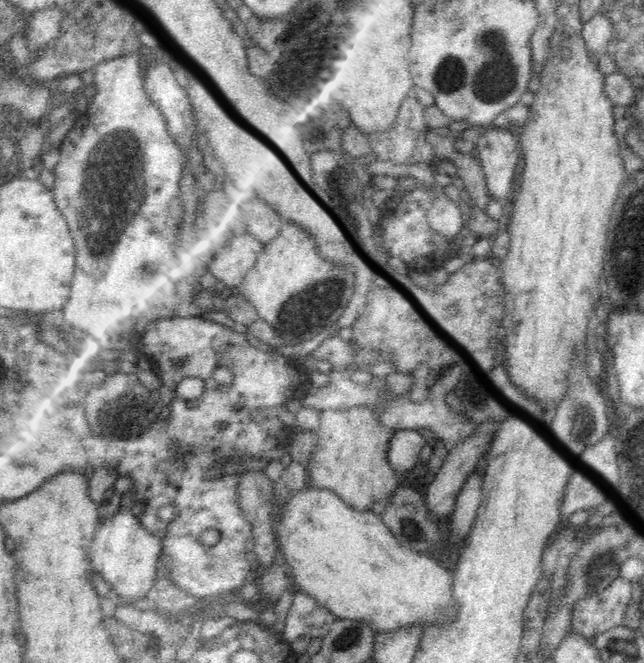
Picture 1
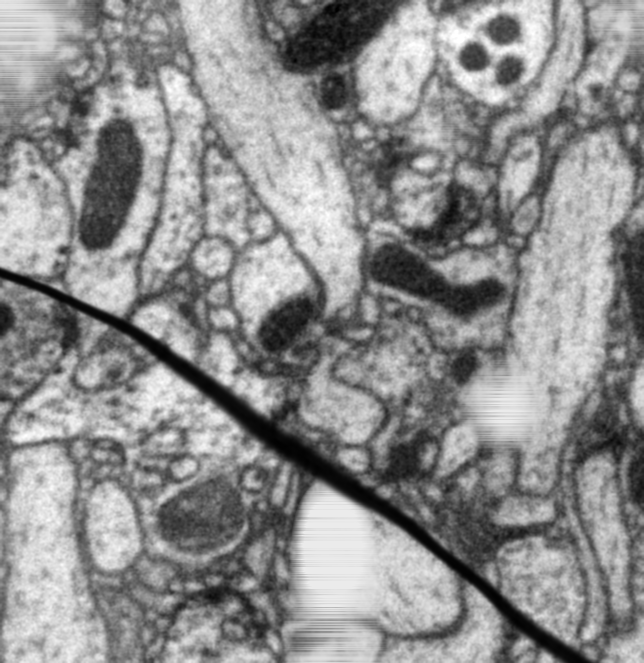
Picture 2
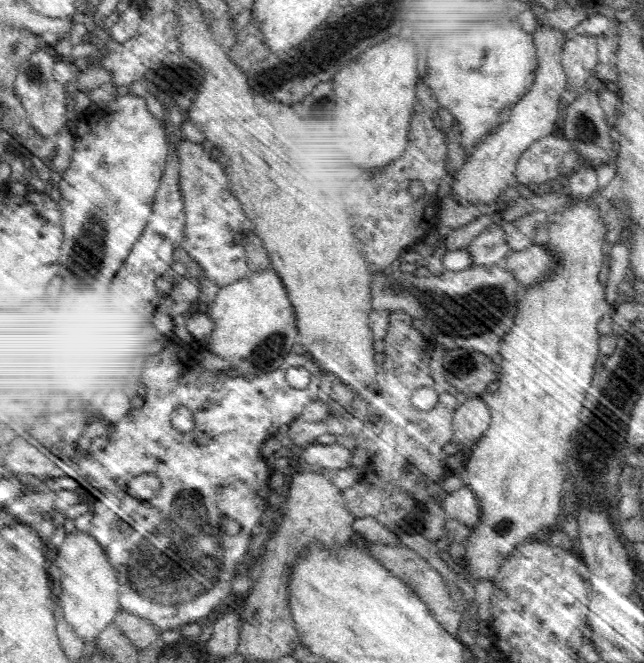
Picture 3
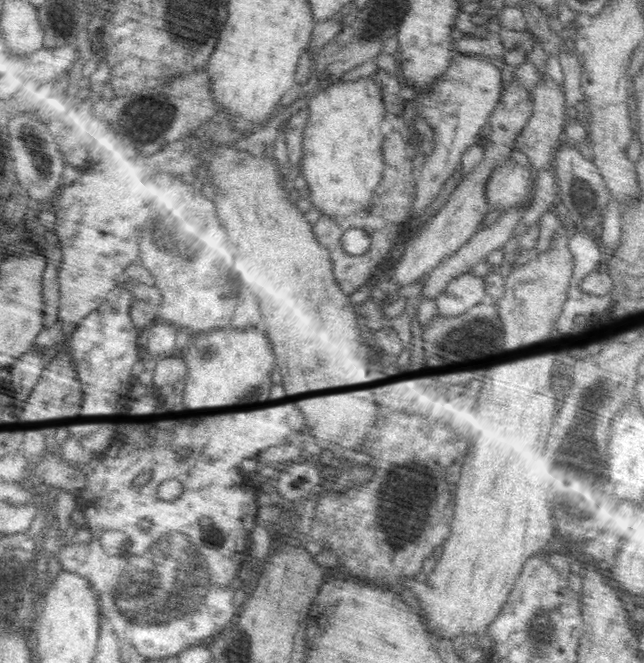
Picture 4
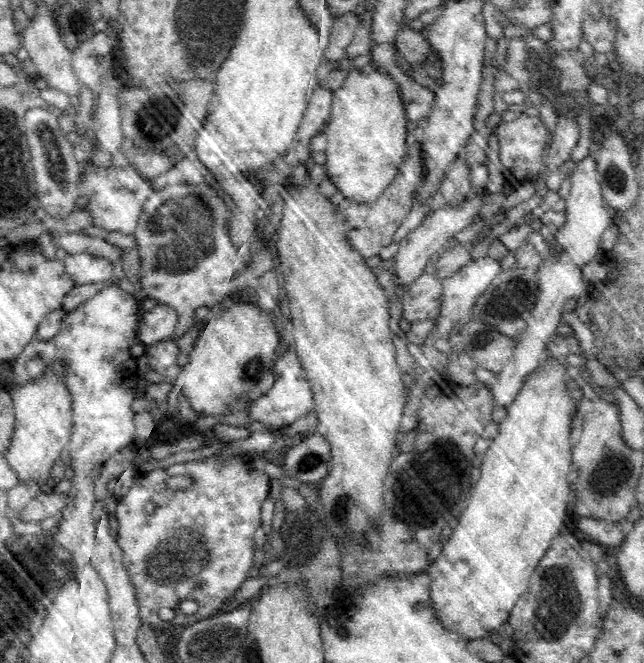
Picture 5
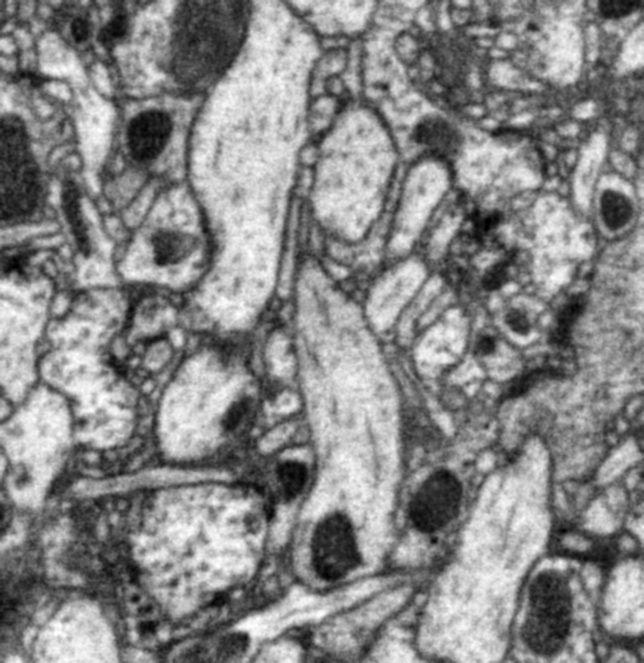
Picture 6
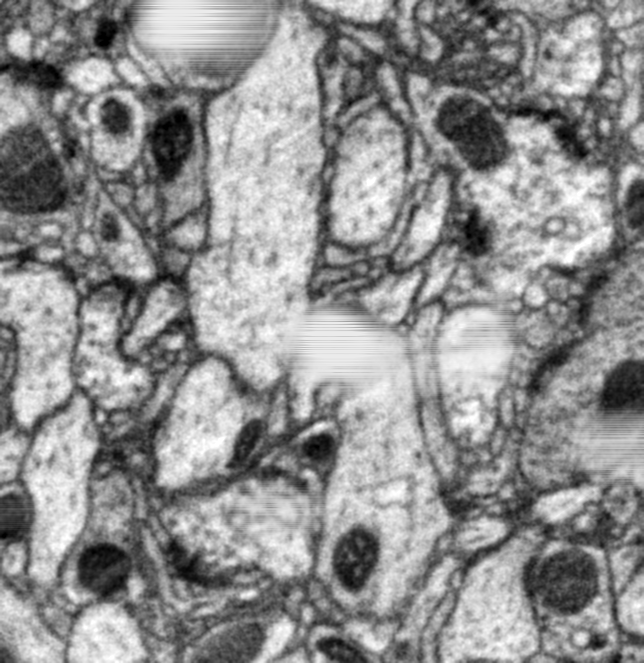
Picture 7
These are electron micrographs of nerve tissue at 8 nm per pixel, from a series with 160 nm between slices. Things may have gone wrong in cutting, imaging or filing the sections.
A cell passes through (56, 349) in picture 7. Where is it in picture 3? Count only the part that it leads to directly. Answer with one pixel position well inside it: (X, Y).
(12, 249)

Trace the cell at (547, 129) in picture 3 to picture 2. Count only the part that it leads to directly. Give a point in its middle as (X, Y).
(544, 97)

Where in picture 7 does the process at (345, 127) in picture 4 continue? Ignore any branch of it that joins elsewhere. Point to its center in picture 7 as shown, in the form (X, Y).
(371, 161)

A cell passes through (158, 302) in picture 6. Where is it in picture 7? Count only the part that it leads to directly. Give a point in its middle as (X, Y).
(166, 304)

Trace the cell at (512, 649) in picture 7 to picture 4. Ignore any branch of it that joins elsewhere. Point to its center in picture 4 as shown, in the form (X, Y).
(502, 514)

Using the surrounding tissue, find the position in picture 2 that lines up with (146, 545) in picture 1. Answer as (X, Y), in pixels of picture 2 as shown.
(138, 495)

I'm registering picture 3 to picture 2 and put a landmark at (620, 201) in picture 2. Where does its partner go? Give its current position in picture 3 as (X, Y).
(608, 217)

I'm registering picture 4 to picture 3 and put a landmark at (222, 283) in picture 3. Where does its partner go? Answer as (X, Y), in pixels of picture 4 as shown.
(209, 318)

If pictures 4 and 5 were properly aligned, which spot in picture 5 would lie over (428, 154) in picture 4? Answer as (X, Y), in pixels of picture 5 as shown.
(458, 121)

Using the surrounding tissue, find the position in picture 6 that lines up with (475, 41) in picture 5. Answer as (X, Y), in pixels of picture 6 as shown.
(470, 53)

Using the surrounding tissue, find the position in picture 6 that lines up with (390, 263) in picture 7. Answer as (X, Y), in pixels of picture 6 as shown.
(364, 285)

